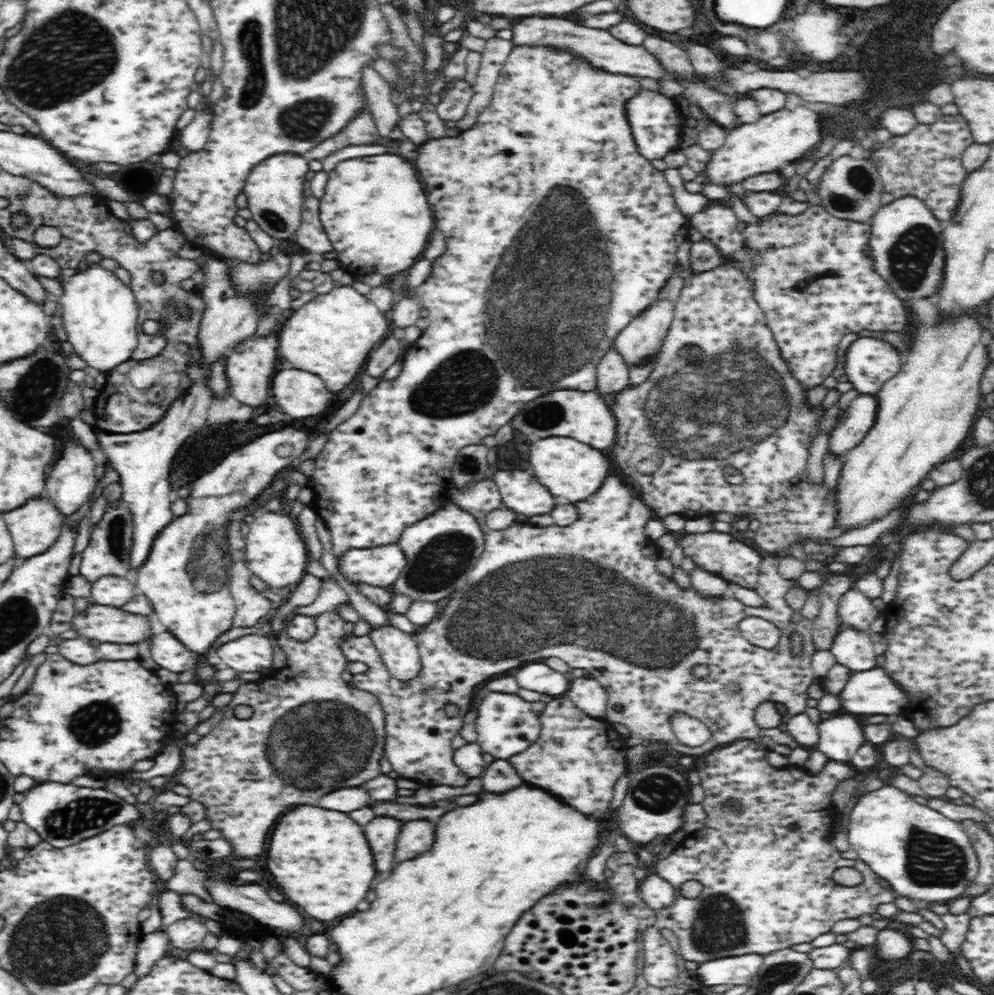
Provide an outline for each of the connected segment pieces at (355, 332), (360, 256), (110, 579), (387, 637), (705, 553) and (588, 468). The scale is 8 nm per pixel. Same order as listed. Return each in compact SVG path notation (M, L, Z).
M339 286L342 288L315 296L308 304L288 313L280 324L279 356L288 360L296 370L316 372L322 376L332 392L340 392L354 380L374 344L380 342L390 328L390 320L386 319L388 315L382 314L367 295L350 286Z
M381 154L339 162L328 174L319 218L342 266L348 272L385 277L414 266L434 230L434 212L414 166L400 155Z
M102 576L95 580L91 588L91 604L121 609L135 595L131 577Z
M390 624L370 632L392 678L410 683L422 671L423 664L416 637L392 627Z
M714 531L706 532L706 534L688 534L688 536L682 538L680 544L684 548L684 554L690 556L698 566L717 572L730 583L735 583L746 589L755 588L759 566L763 558L758 555L754 545L746 544L746 542L742 543L742 541L732 538L730 534Z
M563 436L534 442L530 450L530 465L542 485L548 486L556 496L566 498L568 502L586 500L604 486L610 474L610 462L602 452L579 440Z

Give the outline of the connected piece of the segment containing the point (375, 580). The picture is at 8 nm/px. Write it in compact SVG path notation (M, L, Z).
M399 542L374 548L350 551L344 560L344 571L354 581L376 587L392 588L408 564L407 552Z

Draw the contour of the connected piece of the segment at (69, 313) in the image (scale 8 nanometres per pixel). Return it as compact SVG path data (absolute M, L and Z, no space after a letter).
M98 264L84 270L82 273L69 274L65 280L63 295L57 299L58 309L63 318L63 327L66 331L67 341L72 344L74 354L82 358L92 370L102 374L109 374L110 370L118 368L120 364L132 360L138 340L138 305L130 291L130 287L116 280L114 275Z

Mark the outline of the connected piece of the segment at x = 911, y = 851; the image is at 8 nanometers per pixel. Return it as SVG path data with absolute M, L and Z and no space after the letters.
M890 785L864 795L848 812L848 842L856 851L858 859L863 860L877 874L889 881L900 895L908 899L928 902L950 901L964 894L964 884L972 880L977 872L976 853L968 835L951 818L932 808L918 804L910 795Z

